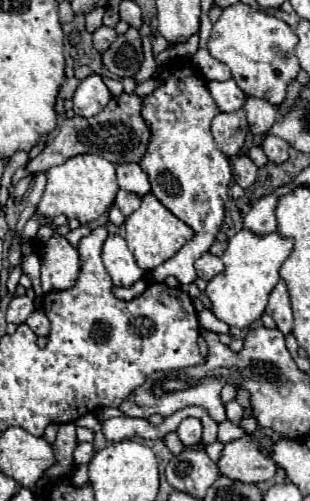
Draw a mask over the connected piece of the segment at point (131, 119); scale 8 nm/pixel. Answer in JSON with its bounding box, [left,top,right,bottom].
[29,93,149,173]

